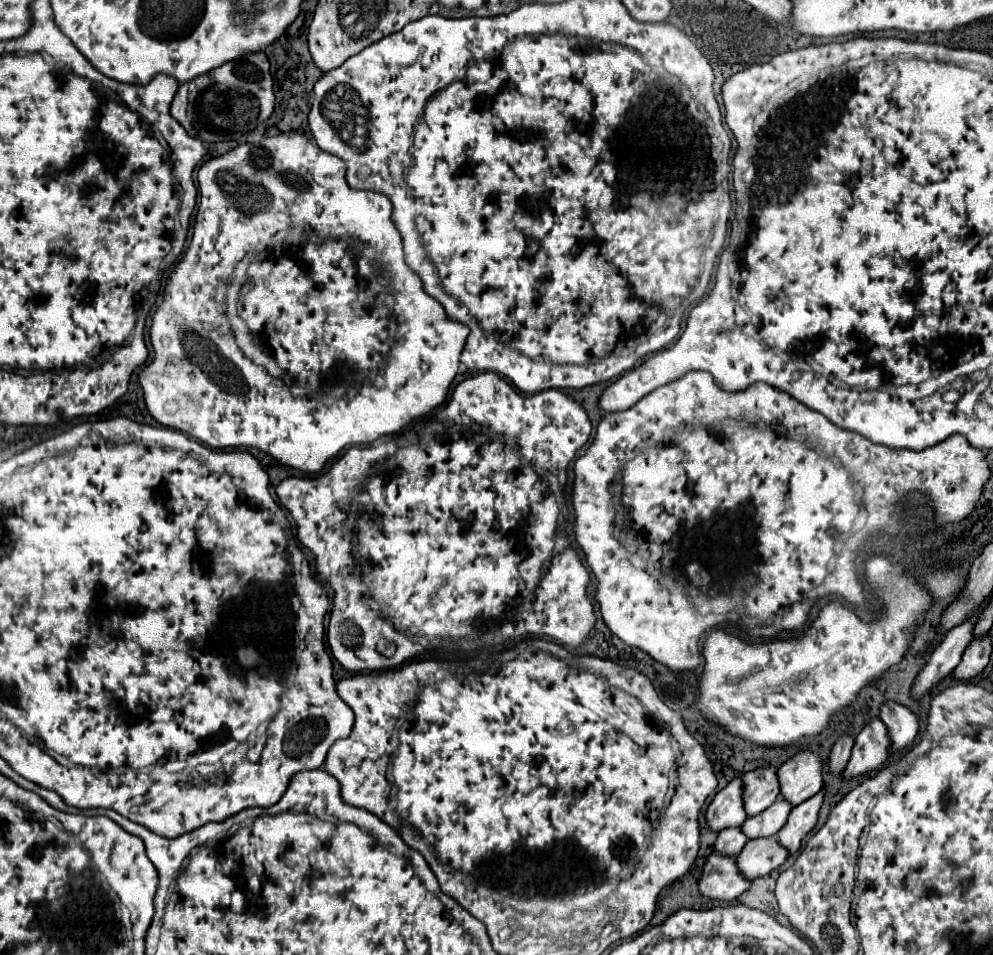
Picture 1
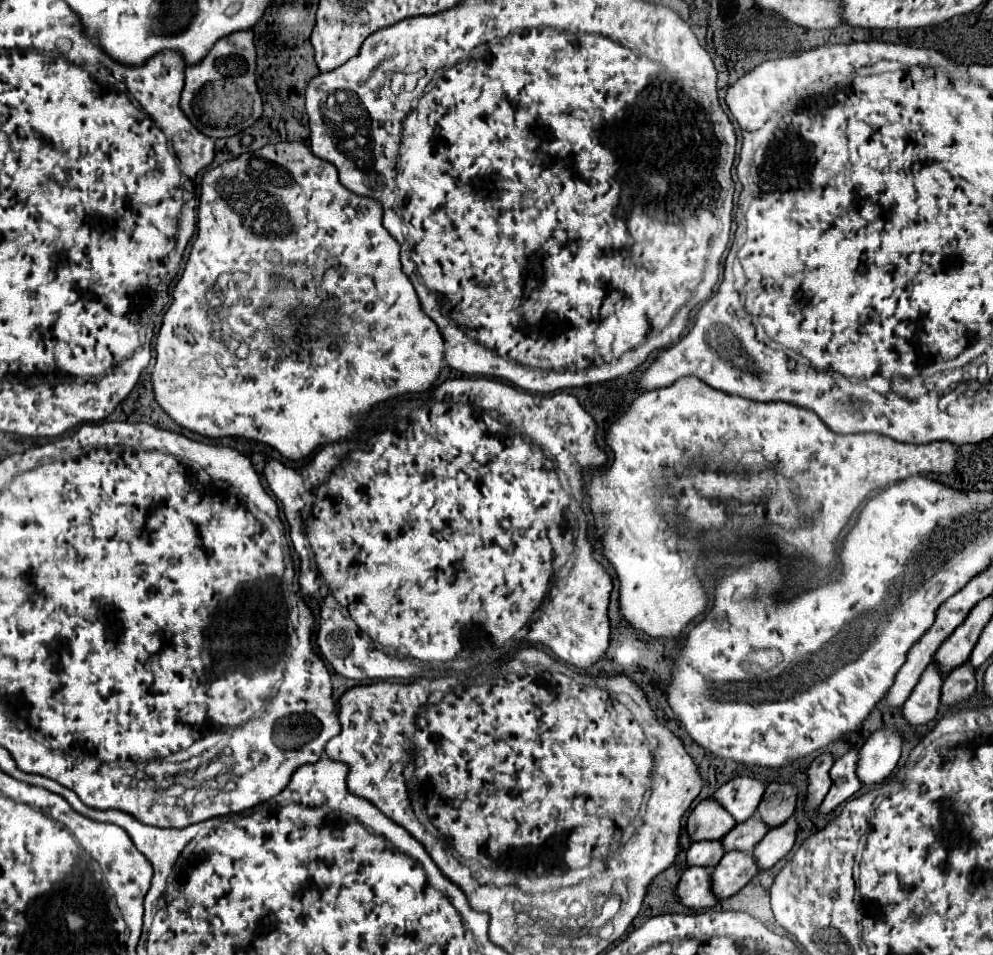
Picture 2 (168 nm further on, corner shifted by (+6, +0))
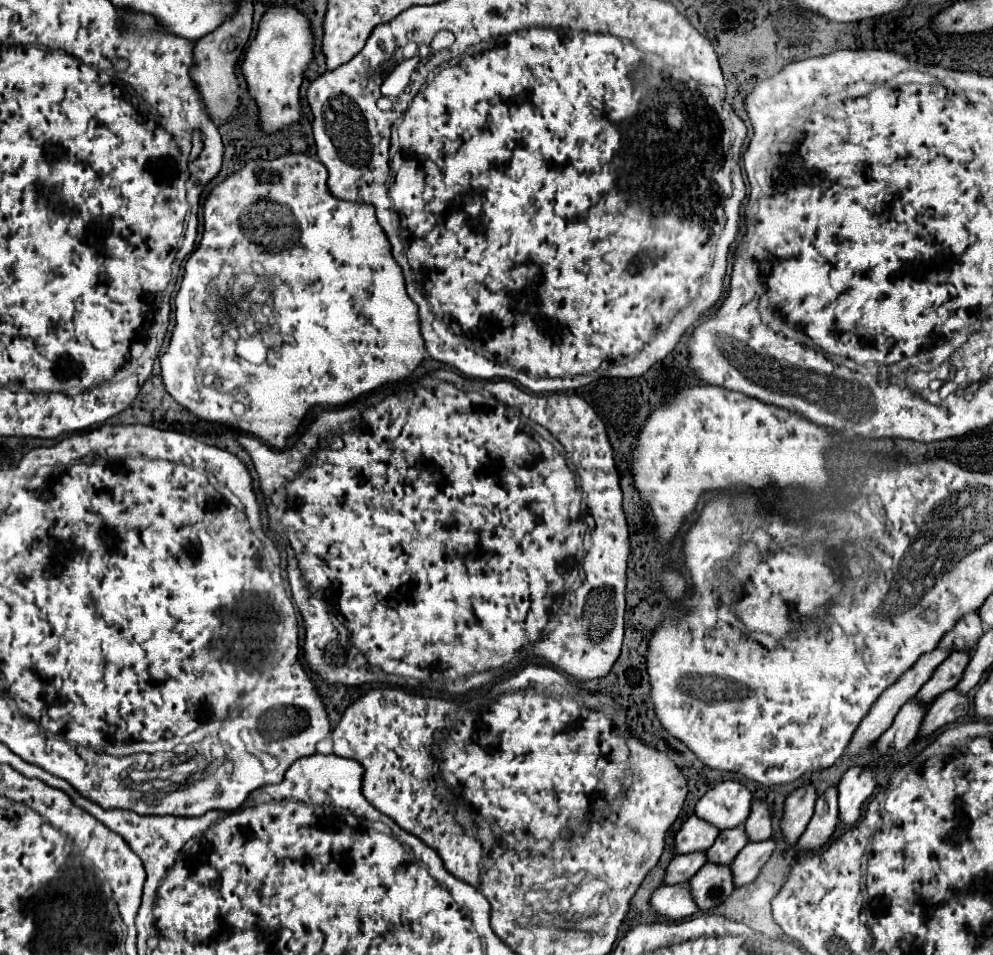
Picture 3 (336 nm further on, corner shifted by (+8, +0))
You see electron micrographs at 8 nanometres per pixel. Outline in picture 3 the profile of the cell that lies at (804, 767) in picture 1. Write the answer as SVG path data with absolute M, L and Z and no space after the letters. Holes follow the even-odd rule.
M754 802L748 820L744 822L744 830L750 842L762 842L772 836L772 822L770 810L764 802Z

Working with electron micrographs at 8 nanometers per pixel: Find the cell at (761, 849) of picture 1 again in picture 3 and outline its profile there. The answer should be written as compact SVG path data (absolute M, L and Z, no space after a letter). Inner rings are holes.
M704 864L688 884L692 888L692 896L696 896L696 906L704 912L722 904L734 890L730 868L716 864Z

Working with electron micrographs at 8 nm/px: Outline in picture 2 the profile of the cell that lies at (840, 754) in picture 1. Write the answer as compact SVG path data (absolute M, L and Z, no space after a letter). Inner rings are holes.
M820 754L808 768L808 808L818 808L832 786L830 768L834 764L832 754Z

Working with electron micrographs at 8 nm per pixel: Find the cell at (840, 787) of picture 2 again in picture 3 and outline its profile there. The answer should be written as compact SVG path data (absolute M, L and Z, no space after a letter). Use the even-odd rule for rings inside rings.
M832 786L816 800L814 816L812 816L806 832L800 836L798 848L800 850L822 848L834 834L836 824L838 824L838 790Z

